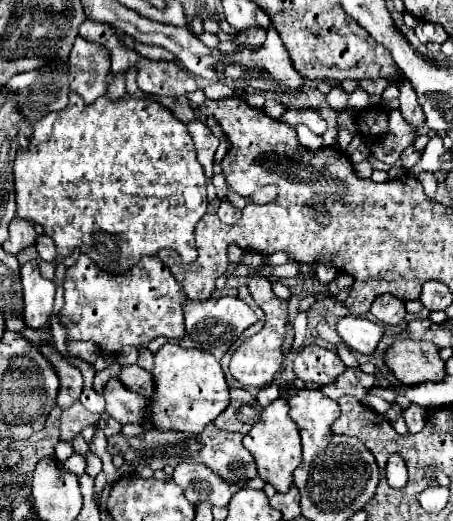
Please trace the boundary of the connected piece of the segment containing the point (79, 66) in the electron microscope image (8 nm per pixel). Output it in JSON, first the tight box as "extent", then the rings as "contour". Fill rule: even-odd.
{"extent":[70,38,110,104],"contour":[[[76,38],[70,52],[70,88],[80,94],[86,104],[106,94],[110,74],[110,52],[84,38]]]}

